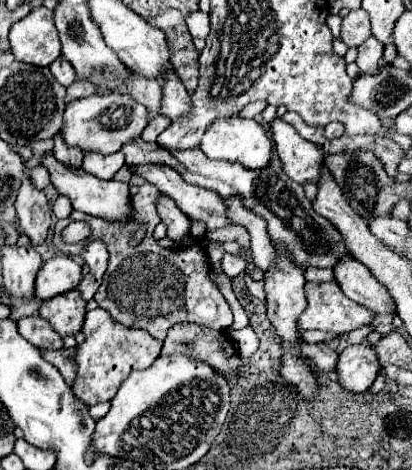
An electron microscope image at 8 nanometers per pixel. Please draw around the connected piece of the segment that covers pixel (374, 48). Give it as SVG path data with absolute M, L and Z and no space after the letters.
M370 36L370 40L366 44L362 44L362 48L358 48L358 58L356 64L362 74L376 74L380 67L379 62L382 58L384 46L374 40L374 36Z

